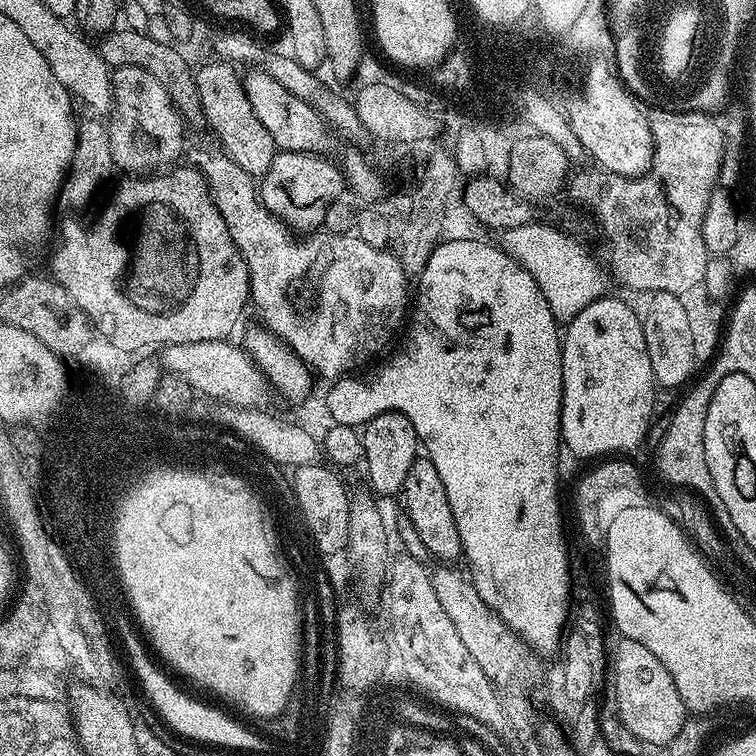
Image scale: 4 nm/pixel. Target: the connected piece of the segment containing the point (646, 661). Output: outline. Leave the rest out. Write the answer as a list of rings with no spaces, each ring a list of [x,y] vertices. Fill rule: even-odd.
[[[621,637],[612,656],[612,678],[618,714],[625,728],[643,745],[666,745],[682,730],[688,711],[670,672],[649,649],[633,639]]]

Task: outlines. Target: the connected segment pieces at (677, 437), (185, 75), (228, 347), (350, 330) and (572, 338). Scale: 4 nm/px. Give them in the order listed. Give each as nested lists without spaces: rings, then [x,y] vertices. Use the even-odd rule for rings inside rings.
[[[701,375],[683,395],[688,399],[688,404],[677,403],[667,417],[666,423],[668,425],[665,426],[664,433],[660,436],[660,445],[657,446],[656,450],[654,449],[654,467],[656,466],[657,470],[660,471],[662,479],[677,484],[677,489],[694,492],[703,501],[707,496],[712,496],[712,501],[706,505],[713,521],[720,522],[720,519],[722,521],[725,519],[726,513],[724,504],[718,498],[718,490],[708,492],[712,479],[710,478],[710,466],[706,466],[706,450],[704,449],[706,410],[710,406],[710,398],[712,397],[708,393],[708,380],[704,375]]]
[[[113,30],[107,33],[98,44],[100,57],[108,63],[109,69],[115,70],[122,66],[138,66],[142,70],[154,74],[154,78],[158,78],[158,82],[162,82],[166,94],[170,94],[170,98],[176,103],[176,109],[184,117],[187,127],[189,129],[203,129],[205,127],[204,111],[198,98],[198,86],[196,85],[193,65],[188,65],[184,61],[183,54],[178,49],[171,48],[171,46],[176,46],[169,43],[167,39],[164,39],[165,41],[155,40],[152,36],[143,36],[140,33],[143,31],[140,30],[120,31]]]
[[[211,340],[166,344],[159,349],[158,360],[165,373],[181,376],[199,395],[201,392],[216,400],[215,402],[234,407],[263,409],[267,405],[269,385],[251,356],[239,343],[232,343],[228,340]]]
[[[219,147],[194,149],[191,163],[208,181],[218,214],[222,214],[226,230],[230,230],[230,238],[234,238],[234,246],[238,246],[246,262],[250,304],[253,309],[256,307],[263,327],[279,338],[317,377],[325,376],[328,382],[355,373],[359,364],[366,363],[387,346],[396,327],[405,323],[406,309],[410,304],[409,279],[391,251],[375,248],[355,234],[342,232],[317,230],[301,238],[266,210],[260,200],[257,181],[247,176],[242,166]]]
[[[611,294],[590,302],[586,310],[567,321],[562,332],[562,382],[564,397],[560,411],[562,444],[579,458],[586,456],[607,457],[609,454],[628,454],[644,444],[648,423],[654,420],[652,409],[657,382],[646,354],[646,334],[639,311],[635,312],[624,300],[615,300]]]

